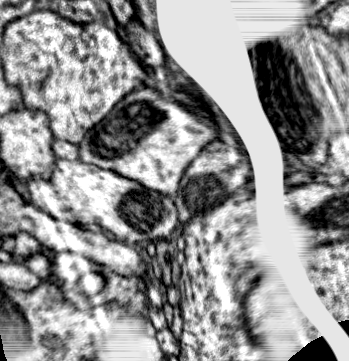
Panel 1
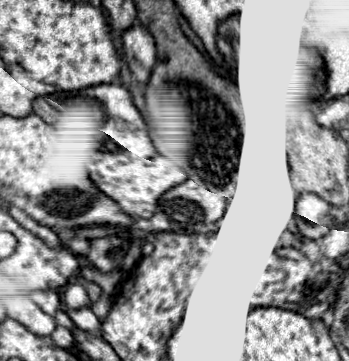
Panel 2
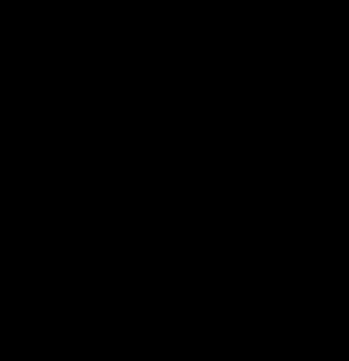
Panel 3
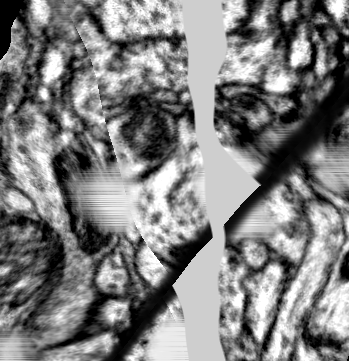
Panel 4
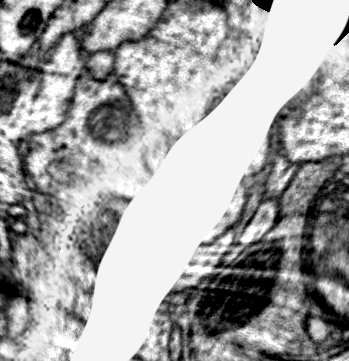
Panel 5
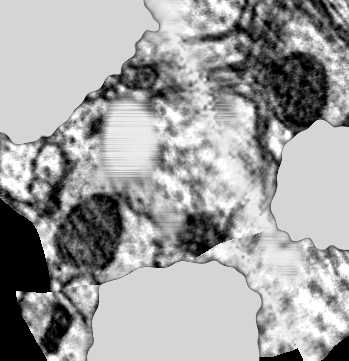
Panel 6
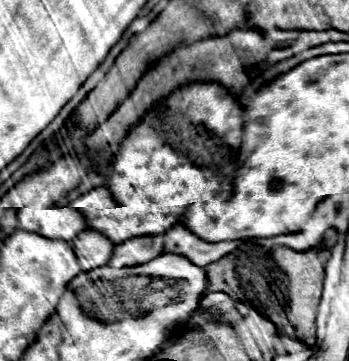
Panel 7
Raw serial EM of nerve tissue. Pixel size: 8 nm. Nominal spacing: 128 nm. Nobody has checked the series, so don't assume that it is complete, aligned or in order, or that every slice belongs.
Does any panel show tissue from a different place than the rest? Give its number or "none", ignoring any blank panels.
7

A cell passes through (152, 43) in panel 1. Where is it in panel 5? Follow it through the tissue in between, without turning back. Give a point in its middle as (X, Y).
(262, 221)

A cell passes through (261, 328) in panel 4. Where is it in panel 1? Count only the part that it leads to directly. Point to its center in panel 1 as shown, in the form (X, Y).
(28, 150)

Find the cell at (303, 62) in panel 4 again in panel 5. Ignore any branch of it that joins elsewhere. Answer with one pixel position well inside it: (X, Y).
(18, 315)

